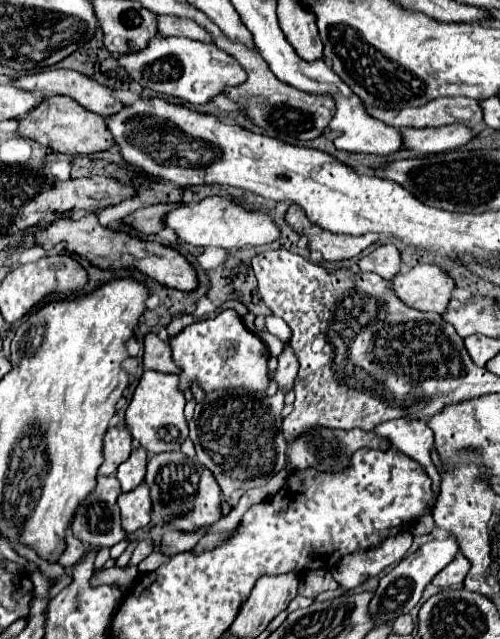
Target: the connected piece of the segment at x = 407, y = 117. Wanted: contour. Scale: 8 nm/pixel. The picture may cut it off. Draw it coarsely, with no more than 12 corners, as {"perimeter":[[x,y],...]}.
{"perimeter":[[441,98],[421,108],[367,112],[393,128],[483,122],[471,98]]}

